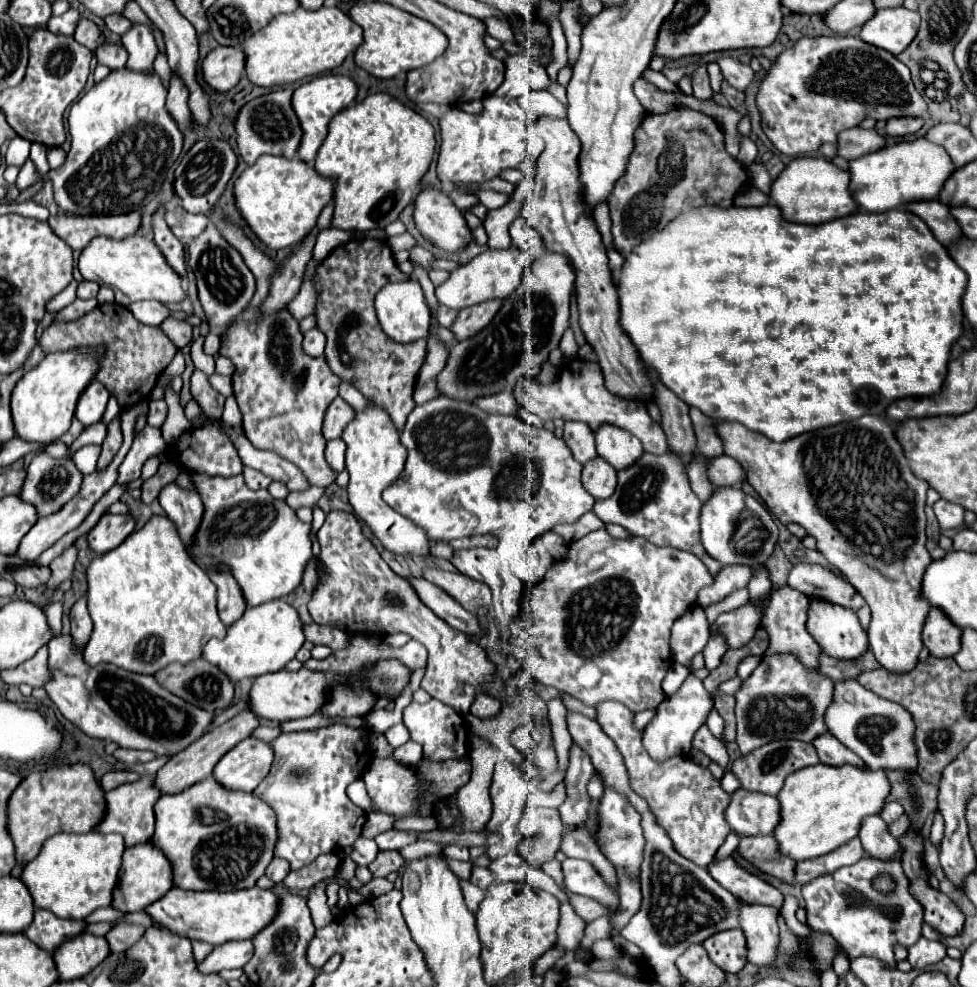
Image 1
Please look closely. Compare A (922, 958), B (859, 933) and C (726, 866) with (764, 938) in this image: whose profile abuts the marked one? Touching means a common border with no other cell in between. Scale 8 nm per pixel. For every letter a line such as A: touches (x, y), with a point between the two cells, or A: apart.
A: apart
B: apart
C: touches (760, 904)

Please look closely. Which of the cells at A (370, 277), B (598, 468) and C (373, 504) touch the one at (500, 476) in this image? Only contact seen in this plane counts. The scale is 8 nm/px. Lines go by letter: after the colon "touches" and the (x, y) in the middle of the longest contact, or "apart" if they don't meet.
A: touches (406, 419)
B: touches (582, 484)
C: touches (393, 484)

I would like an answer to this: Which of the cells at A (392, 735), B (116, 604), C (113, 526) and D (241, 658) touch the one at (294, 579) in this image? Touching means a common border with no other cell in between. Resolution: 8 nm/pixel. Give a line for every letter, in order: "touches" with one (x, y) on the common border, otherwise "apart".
A: apart
B: touches (194, 559)
C: apart
D: touches (266, 601)

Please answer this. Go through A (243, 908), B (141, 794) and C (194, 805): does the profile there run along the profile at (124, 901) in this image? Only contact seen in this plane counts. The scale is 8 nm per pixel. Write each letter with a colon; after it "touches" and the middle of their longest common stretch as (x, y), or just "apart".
A: touches (159, 898)
B: touches (138, 844)
C: touches (166, 860)

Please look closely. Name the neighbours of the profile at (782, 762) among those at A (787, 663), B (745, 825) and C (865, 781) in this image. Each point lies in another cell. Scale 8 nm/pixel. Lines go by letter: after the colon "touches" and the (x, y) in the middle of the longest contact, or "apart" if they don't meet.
A: touches (778, 739)
B: touches (758, 792)
C: touches (793, 772)

